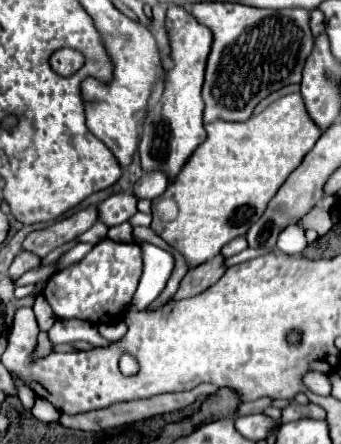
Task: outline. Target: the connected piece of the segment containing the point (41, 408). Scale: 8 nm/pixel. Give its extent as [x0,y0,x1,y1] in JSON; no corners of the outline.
[32,400,60,424]

